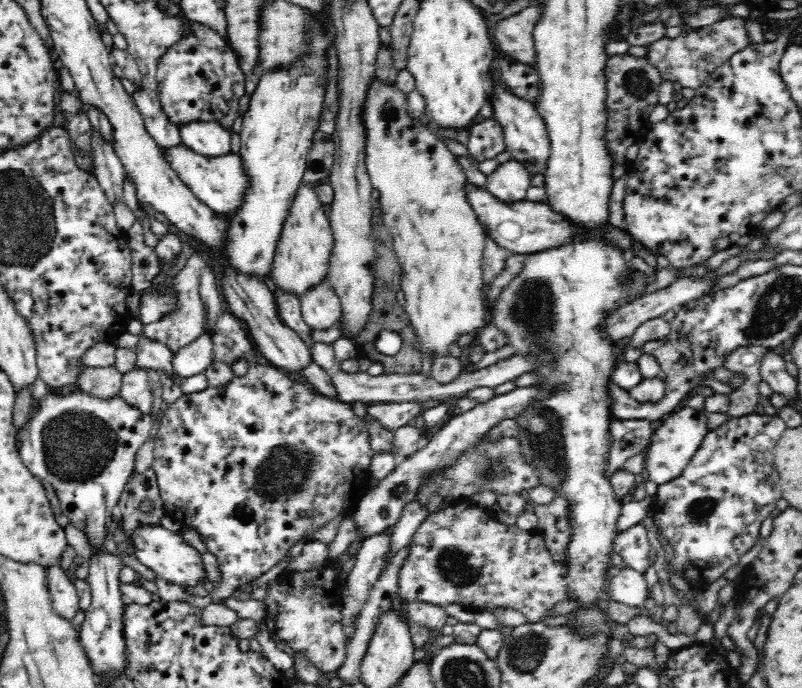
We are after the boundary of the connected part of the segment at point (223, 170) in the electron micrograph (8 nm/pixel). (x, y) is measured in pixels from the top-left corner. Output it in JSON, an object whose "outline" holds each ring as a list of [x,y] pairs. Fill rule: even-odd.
{"outline":[[[184,143],[164,148],[158,146],[164,161],[178,175],[178,179],[192,191],[199,202],[206,204],[214,213],[236,213],[242,205],[246,190],[246,173],[242,169],[239,153],[230,152],[222,156],[202,156],[188,148]]]}

